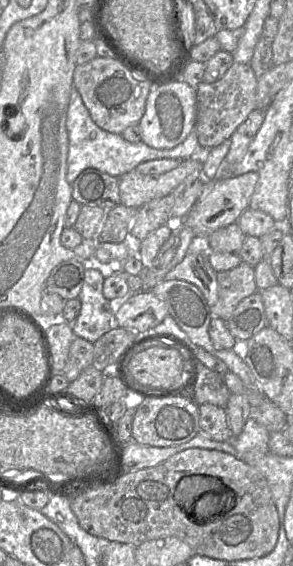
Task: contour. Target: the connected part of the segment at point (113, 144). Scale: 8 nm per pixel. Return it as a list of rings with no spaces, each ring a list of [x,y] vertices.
[[[73,87],[71,94],[69,105],[67,109],[67,118],[66,118],[66,128],[68,132],[68,156],[67,156],[67,173],[66,180],[69,184],[73,184],[79,174],[88,168],[97,169],[103,173],[109,174],[114,177],[121,177],[122,175],[134,170],[136,166],[143,162],[147,162],[150,160],[156,159],[178,159],[178,160],[186,160],[190,157],[197,157],[201,155],[203,149],[212,149],[212,148],[203,148],[198,141],[197,133],[195,130],[195,126],[191,133],[187,136],[187,138],[179,145],[172,149],[155,149],[151,148],[142,141],[130,143],[124,140],[121,135],[113,134],[107,132],[100,127],[98,127],[94,121],[92,120],[90,113],[86,106],[84,105],[80,93]]]

